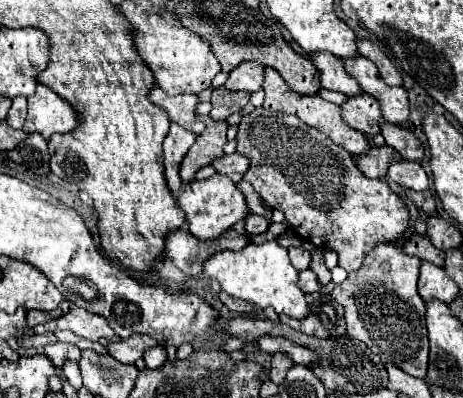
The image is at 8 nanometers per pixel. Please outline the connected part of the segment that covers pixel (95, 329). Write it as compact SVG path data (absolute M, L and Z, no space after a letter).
M76 305L70 307L70 311L66 315L62 315L60 319L52 319L48 323L36 325L34 333L44 333L44 331L56 331L56 329L70 329L80 337L86 337L90 341L100 341L102 337L108 341L114 341L114 331L108 325L108 321L96 313L88 313Z

